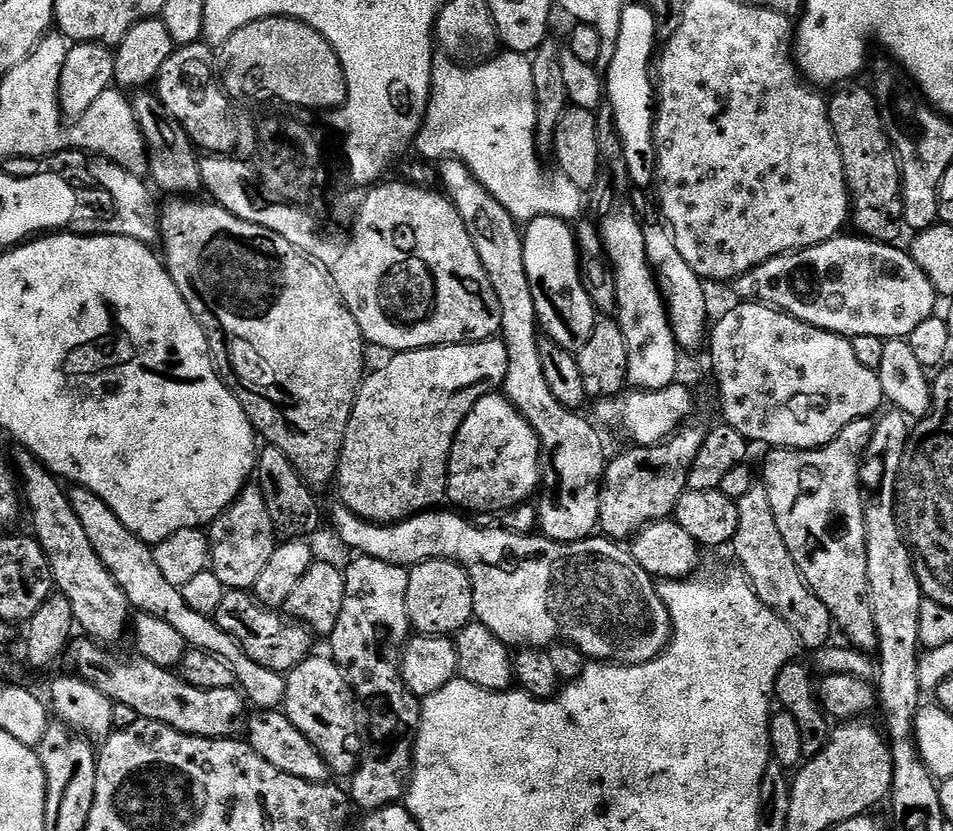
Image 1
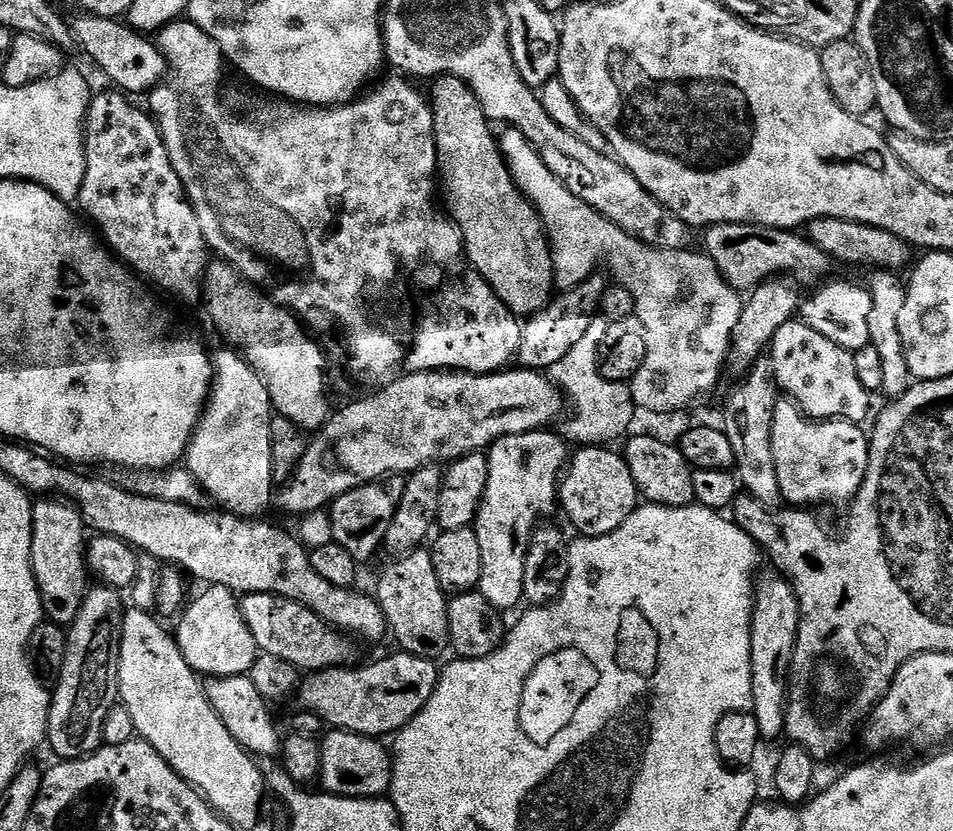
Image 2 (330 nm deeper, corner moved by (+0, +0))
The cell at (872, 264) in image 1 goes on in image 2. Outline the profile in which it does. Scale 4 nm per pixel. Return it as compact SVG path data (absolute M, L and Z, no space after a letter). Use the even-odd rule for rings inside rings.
M716 224L707 229L703 236L703 251L716 263L716 269L724 275L724 281L741 294L751 293L753 288L764 281L780 278L785 274L789 277L796 276L797 285L816 286L827 277L824 275L830 267L825 252L818 250L807 238L792 230L764 228L761 224Z

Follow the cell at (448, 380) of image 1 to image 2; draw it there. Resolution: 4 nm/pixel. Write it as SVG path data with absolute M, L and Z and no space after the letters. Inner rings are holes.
M597 274L577 288L561 291L542 311L525 319L520 330L519 363L524 363L521 365L528 370L551 370L554 362L562 362L562 358L566 358L566 354L570 354L574 345L586 335L586 330L590 330L590 322L598 319L600 303L609 286L609 281Z

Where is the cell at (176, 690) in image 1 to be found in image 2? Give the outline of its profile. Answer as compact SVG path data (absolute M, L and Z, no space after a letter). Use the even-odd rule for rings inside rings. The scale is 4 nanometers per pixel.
M393 652L393 656L376 660L365 668L337 666L311 673L298 688L303 711L321 716L329 729L357 732L359 736L385 738L399 732L430 702L441 669L437 661L409 652Z

